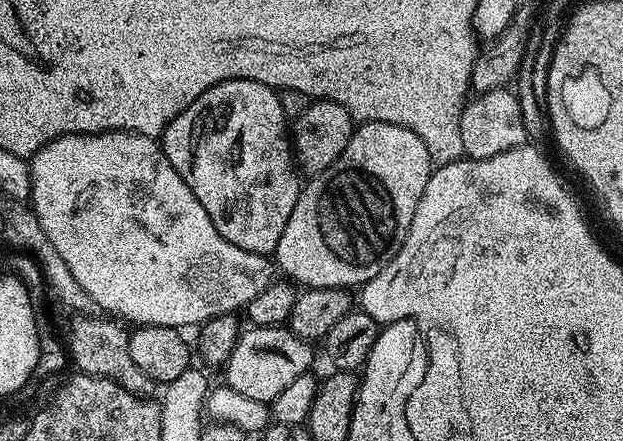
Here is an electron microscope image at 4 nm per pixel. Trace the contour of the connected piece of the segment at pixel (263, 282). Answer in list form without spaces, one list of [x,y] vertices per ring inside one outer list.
[[[109,129],[106,133],[65,133],[63,137],[49,141],[43,149],[36,150],[33,157],[29,158],[28,164],[30,166],[29,200],[32,202],[40,227],[44,227],[44,235],[52,239],[52,247],[60,251],[60,259],[68,263],[72,275],[76,275],[76,279],[79,280],[80,287],[84,287],[84,291],[88,291],[88,295],[96,299],[99,310],[123,322],[135,321],[133,324],[138,327],[163,325],[179,331],[185,330],[185,325],[198,327],[211,321],[213,317],[234,315],[245,310],[247,303],[256,299],[256,295],[260,295],[260,291],[264,291],[264,287],[268,287],[271,281],[275,280],[276,273],[269,256],[244,251],[236,247],[236,243],[228,243],[228,239],[224,239],[224,235],[216,231],[212,219],[208,219],[208,211],[200,207],[200,199],[192,195],[192,187],[188,187],[188,183],[180,179],[176,167],[168,163],[168,155],[164,155],[161,144],[155,138],[146,137],[143,133],[129,133],[127,129]]]

